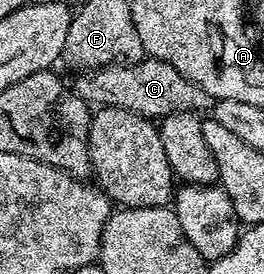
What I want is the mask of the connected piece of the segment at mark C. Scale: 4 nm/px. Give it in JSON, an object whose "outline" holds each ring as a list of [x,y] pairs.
{"outline":[[[144,58],[136,64],[106,64],[104,68],[87,70],[76,76],[79,77],[73,83],[73,91],[87,101],[88,105],[120,108],[138,116],[162,118],[182,112],[199,114],[202,108],[210,109],[213,104],[213,97],[206,90],[160,60]]]}

